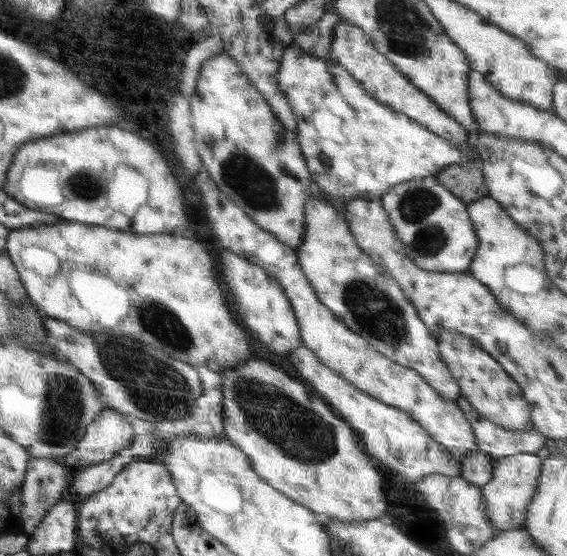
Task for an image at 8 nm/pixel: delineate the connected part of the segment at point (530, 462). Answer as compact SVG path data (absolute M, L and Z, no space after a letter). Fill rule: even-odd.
M519 453L496 461L492 480L481 486L486 501L486 516L499 531L521 529L527 521L528 505L539 487L543 460L535 453Z

